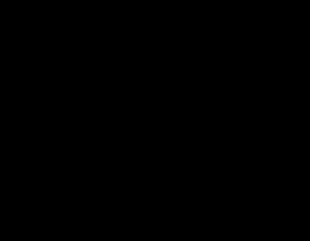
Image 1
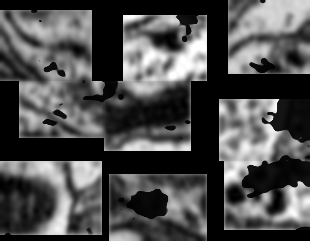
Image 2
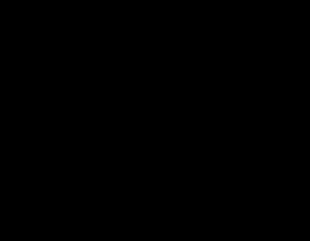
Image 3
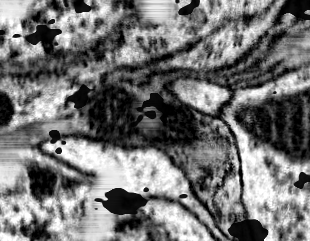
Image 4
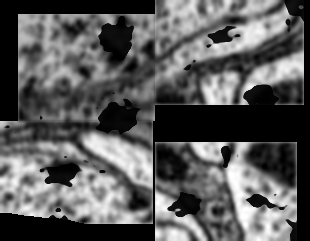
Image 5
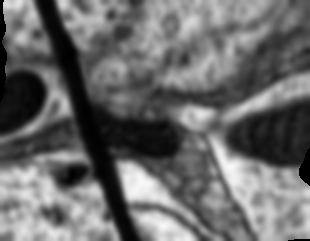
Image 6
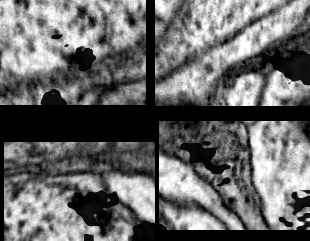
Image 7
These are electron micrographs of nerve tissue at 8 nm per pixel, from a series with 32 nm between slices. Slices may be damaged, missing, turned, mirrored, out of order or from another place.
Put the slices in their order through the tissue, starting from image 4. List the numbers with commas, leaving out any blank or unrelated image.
4, 6, 2, 5, 7

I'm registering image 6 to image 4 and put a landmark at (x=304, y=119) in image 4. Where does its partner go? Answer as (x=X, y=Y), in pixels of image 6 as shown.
(x=281, y=131)

